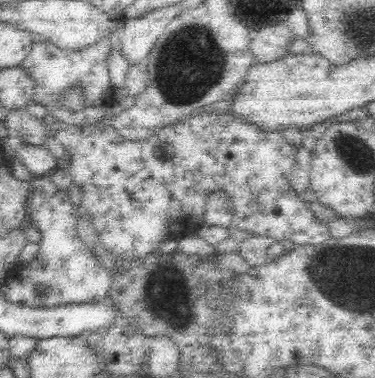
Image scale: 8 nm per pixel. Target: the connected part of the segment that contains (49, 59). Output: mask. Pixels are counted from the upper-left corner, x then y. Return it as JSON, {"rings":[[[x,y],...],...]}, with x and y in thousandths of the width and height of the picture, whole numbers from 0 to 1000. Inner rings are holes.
{"rings":[[[285,103],[259,108],[253,119],[237,119],[216,135],[168,135],[147,119],[131,114],[83,114],[83,140],[67,151],[53,172],[83,212],[88,212],[91,246],[85,267],[117,278],[123,294],[157,320],[184,317],[184,296],[155,291],[152,257],[163,241],[184,235],[189,225],[213,220],[224,235],[232,296],[272,283],[296,283],[304,275],[307,251],[301,249],[293,198],[288,196],[280,151],[296,130],[296,114]]]}

